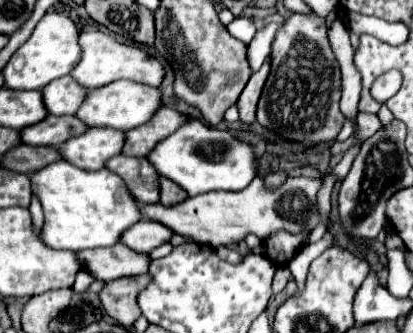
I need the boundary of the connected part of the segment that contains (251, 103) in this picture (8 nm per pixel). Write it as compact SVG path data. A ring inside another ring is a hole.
M267 58L267 62L261 66L261 70L257 70L257 72L251 76L249 84L245 86L245 90L243 90L243 94L241 94L239 102L237 102L239 120L241 120L243 124L253 124L253 122L255 122L255 108L257 108L257 100L259 100L259 96L261 96L263 84L265 84L265 80L267 80L267 76L269 76L269 62L271 62L271 60Z

